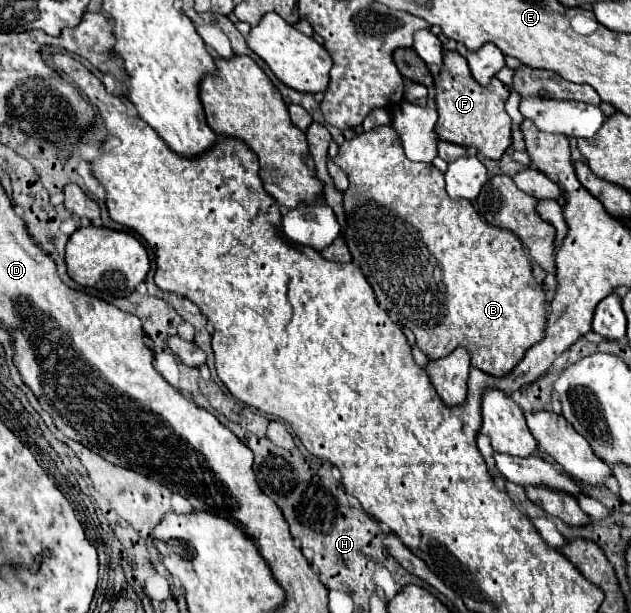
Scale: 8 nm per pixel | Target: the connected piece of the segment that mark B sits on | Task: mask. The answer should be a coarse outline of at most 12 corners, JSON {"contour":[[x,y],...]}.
{"contour":[[392,126],[356,134],[344,238],[428,358],[544,338],[522,242]]}

